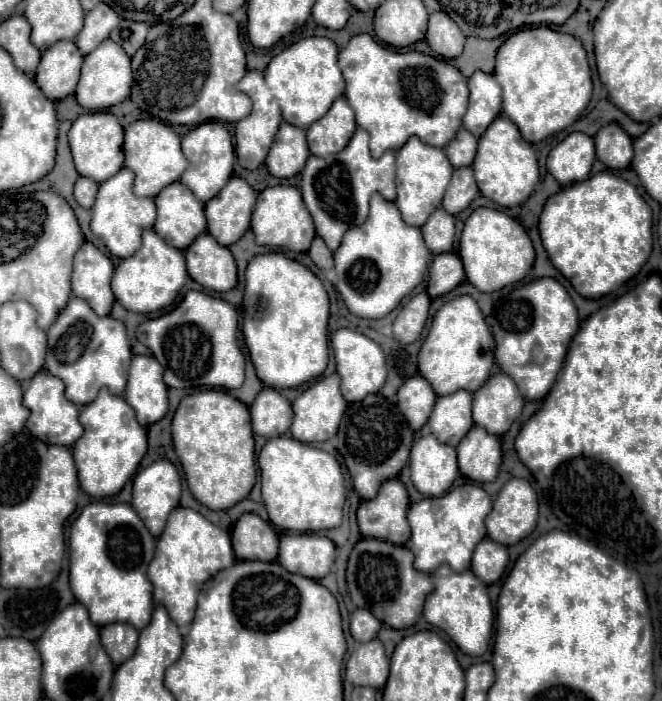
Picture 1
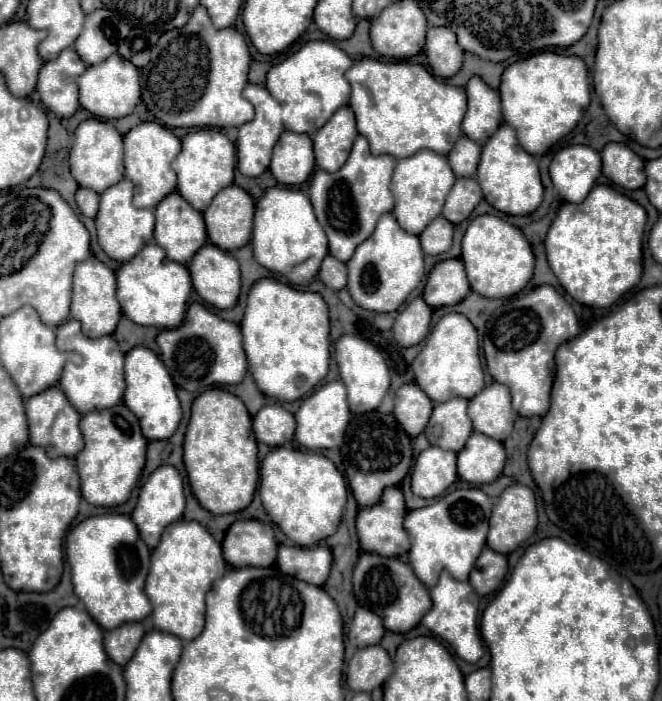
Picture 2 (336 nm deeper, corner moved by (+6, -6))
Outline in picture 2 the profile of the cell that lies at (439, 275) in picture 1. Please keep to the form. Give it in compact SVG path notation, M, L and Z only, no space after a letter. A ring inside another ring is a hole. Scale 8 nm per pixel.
M447 259L431 269L423 299L431 309L437 309L463 301L469 291L471 289L467 283L467 273L463 271L463 261Z

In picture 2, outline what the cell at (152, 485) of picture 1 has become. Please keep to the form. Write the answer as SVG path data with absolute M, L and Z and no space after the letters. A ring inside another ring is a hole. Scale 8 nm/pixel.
M161 465L159 469L155 469L149 479L143 483L141 491L139 491L139 499L135 505L135 511L131 513L135 525L139 527L139 535L141 539L153 549L159 543L159 537L163 533L163 529L171 523L175 523L177 519L181 519L185 509L185 493L183 493L183 477L181 473L171 467L171 465Z

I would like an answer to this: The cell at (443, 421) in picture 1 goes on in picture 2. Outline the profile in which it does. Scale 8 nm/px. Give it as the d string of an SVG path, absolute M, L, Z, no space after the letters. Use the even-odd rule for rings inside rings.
M449 399L447 403L437 403L433 407L431 421L425 435L431 445L459 451L463 449L467 437L473 433L471 419L467 415L467 399Z

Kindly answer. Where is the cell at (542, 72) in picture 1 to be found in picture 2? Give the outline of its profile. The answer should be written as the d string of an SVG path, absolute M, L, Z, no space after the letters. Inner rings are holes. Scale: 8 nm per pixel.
M543 51L509 65L501 77L499 95L503 119L517 131L521 147L531 155L543 155L575 129L583 111L589 107L589 73L581 57Z

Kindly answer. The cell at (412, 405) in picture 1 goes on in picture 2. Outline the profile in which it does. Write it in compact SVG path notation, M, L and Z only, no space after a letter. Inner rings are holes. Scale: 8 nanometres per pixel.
M407 383L397 389L393 415L411 437L417 437L427 427L431 409L431 399L415 383Z

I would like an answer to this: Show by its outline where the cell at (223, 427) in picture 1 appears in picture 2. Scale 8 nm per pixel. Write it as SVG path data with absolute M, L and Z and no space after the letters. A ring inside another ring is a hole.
M207 389L193 401L183 461L191 489L207 511L223 515L249 507L259 481L259 459L257 441L251 435L251 415L239 397L223 389Z

